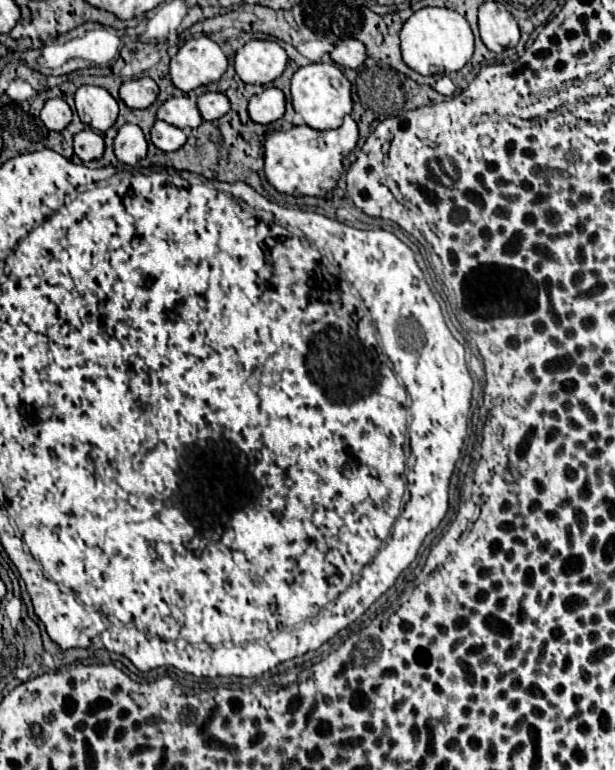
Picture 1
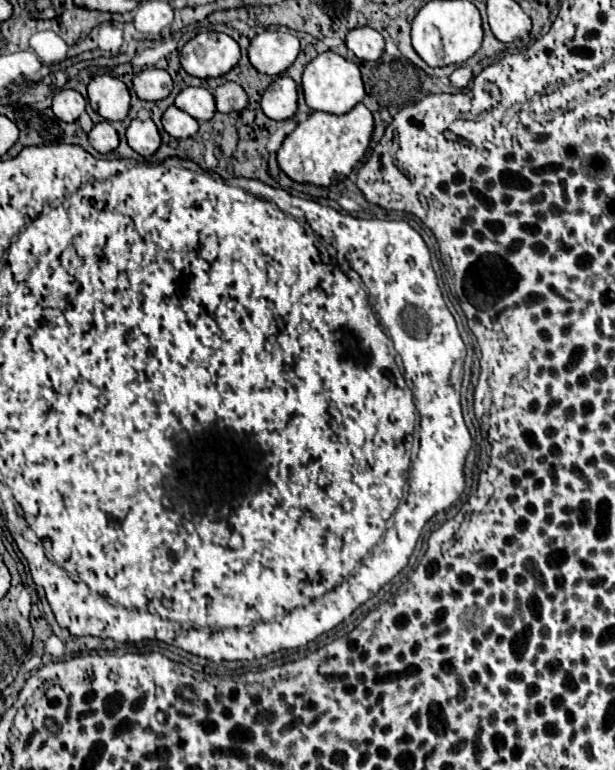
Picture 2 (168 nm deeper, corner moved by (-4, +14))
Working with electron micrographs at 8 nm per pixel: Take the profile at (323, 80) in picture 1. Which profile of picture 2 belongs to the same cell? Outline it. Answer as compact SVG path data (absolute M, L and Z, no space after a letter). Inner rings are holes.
M332 51L318 55L316 59L312 59L306 65L304 75L302 75L302 87L304 87L304 99L306 99L308 107L312 107L314 111L326 111L326 113L334 113L334 115L348 113L366 95L358 65L352 61L346 61L344 57L340 57Z

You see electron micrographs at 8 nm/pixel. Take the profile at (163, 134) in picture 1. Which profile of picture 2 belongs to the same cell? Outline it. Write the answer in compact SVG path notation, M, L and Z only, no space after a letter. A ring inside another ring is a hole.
M174 105L166 109L166 113L162 117L162 125L176 139L192 137L198 131L198 127L200 127L198 121L192 115L188 115L186 111L182 111L182 109L174 107Z

